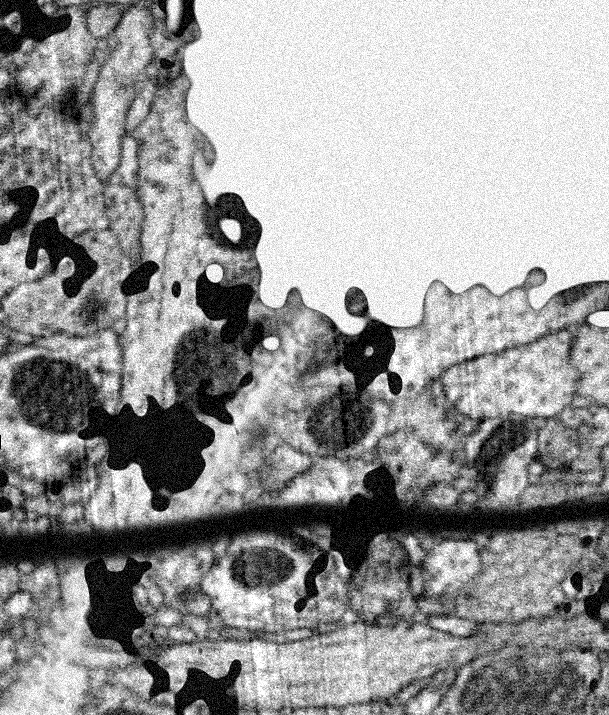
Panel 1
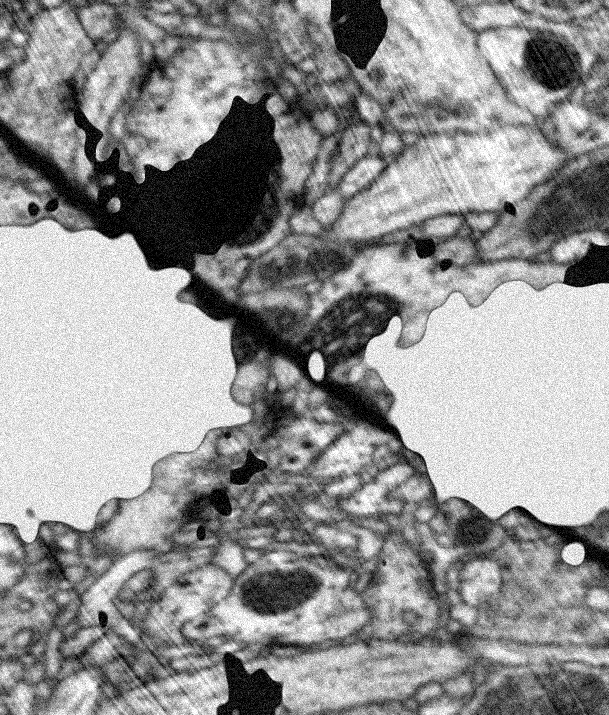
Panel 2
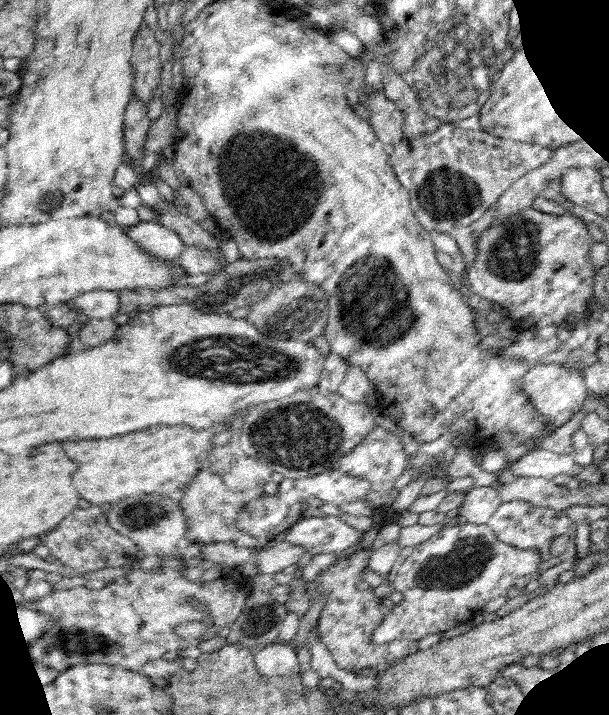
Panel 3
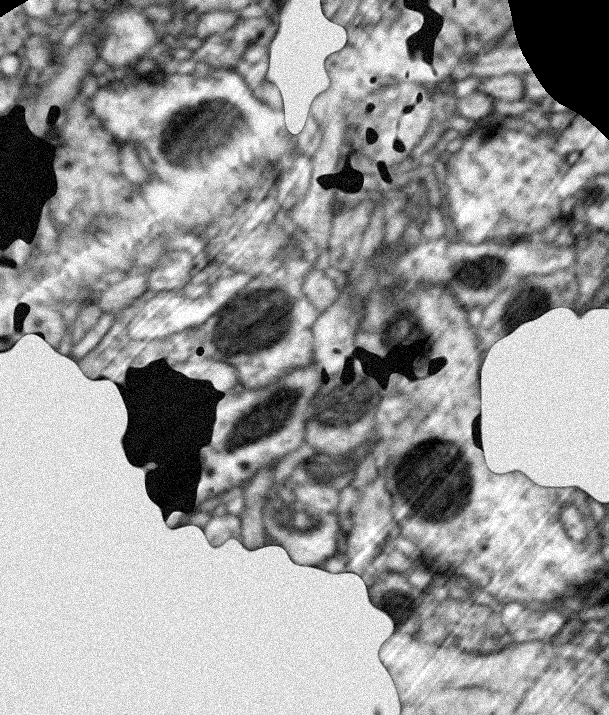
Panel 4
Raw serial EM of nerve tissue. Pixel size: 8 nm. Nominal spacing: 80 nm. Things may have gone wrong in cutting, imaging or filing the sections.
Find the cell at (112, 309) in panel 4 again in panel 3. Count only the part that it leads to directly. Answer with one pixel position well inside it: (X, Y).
(279, 557)

